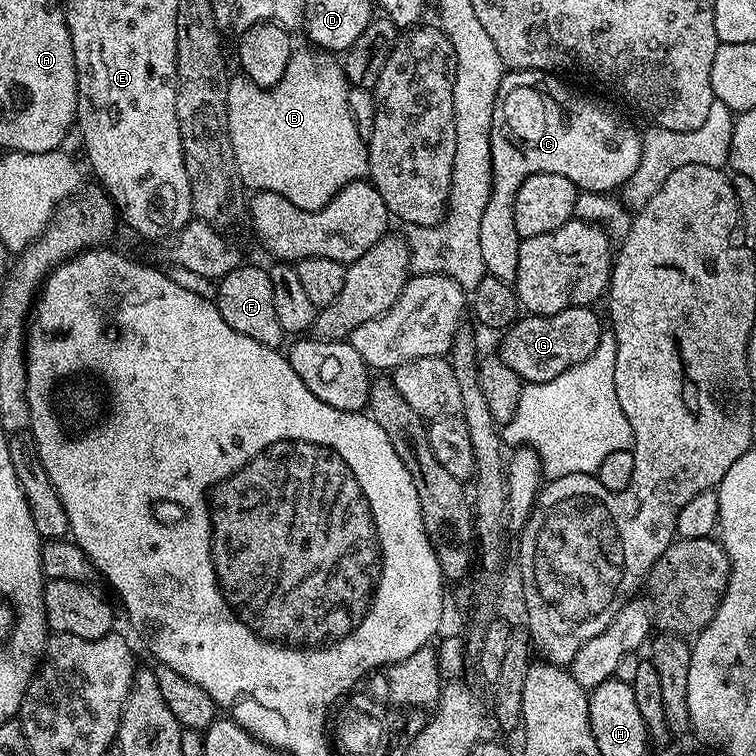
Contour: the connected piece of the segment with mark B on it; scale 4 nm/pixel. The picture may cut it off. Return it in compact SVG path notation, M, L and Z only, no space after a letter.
M320 50L311 51L293 51L290 62L286 66L286 74L282 74L282 78L273 88L259 88L253 80L249 80L243 74L233 75L228 82L228 133L234 146L238 174L241 182L244 183L245 189L282 194L282 198L294 202L294 206L298 206L302 210L319 210L322 206L326 206L326 202L333 200L347 184L355 180L365 179L369 175L368 146L366 138L360 133L358 126L354 126L354 118L350 114L350 102L348 101L350 85L346 77L344 77L343 67L338 63L335 55L325 54Z

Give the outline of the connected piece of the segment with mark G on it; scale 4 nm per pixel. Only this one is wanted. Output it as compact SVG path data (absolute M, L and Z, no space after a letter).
M589 306L567 308L553 316L525 315L503 333L498 355L521 380L529 384L550 382L550 378L558 378L562 370L570 370L570 366L578 366L578 362L586 362L586 358L594 354L602 331L596 310Z

